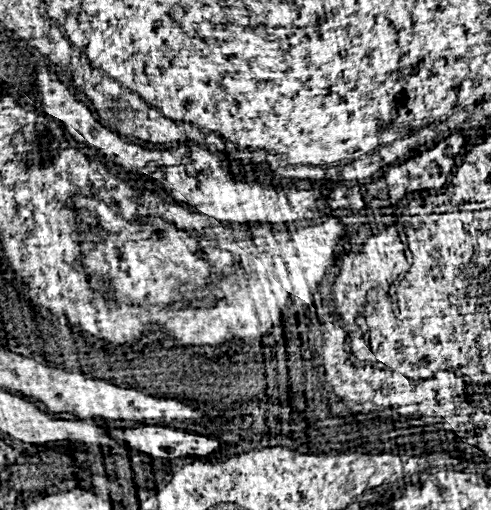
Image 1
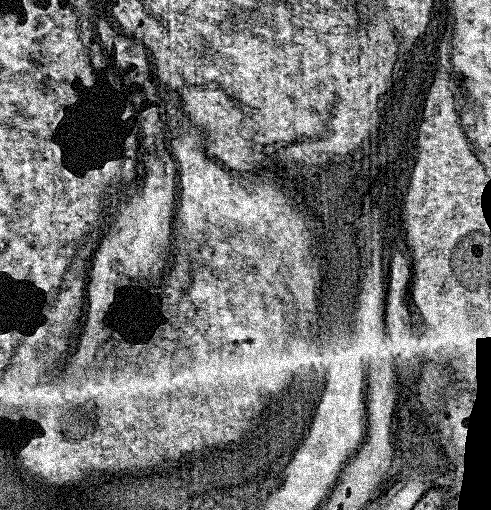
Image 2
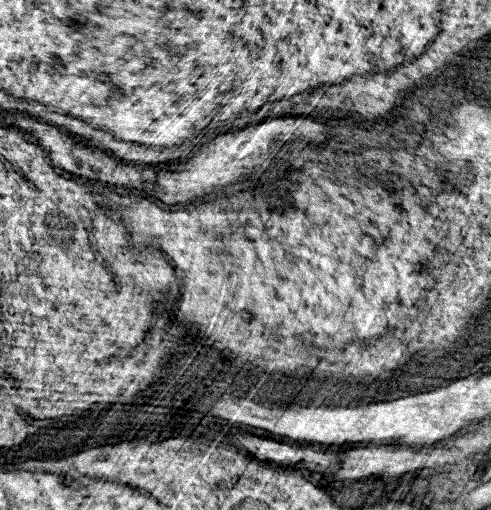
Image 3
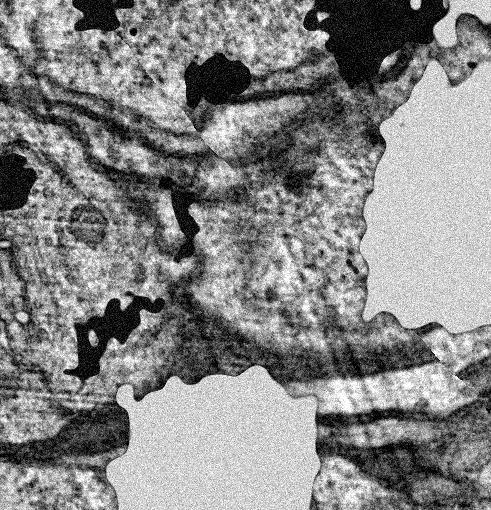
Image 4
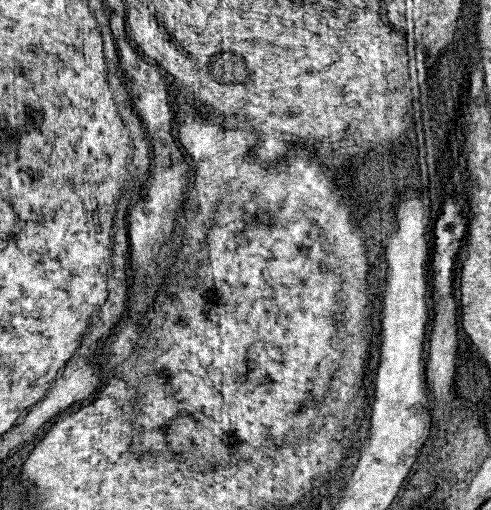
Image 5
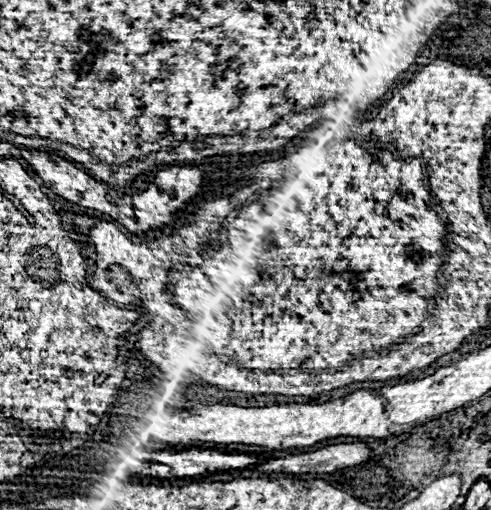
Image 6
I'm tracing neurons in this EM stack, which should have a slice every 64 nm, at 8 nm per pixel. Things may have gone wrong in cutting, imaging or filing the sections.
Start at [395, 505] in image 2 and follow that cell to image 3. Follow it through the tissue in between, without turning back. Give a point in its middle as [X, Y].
[481, 499]

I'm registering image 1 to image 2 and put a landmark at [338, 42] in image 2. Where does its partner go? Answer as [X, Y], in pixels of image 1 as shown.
[470, 375]

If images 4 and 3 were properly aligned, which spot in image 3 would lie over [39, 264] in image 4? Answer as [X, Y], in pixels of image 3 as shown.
[12, 271]

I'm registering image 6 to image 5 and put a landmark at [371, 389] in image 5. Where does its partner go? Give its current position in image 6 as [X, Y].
[369, 386]

